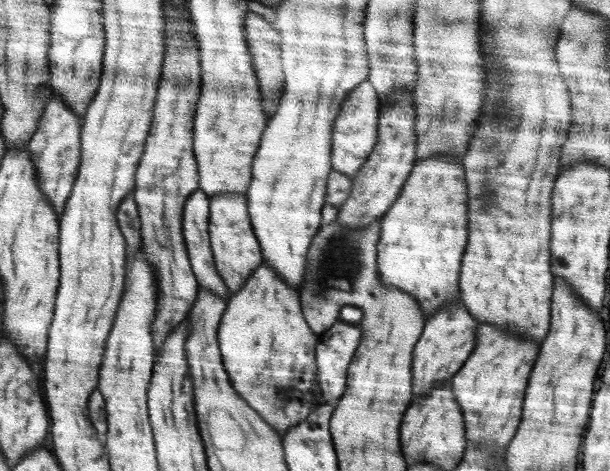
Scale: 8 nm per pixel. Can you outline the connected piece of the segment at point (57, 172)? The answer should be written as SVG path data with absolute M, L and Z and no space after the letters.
M54 94L50 99L49 108L45 109L45 116L38 133L30 141L30 150L33 151L34 161L37 162L38 175L41 178L41 188L45 191L58 214L66 213L66 205L73 196L83 161L83 123L80 117L60 95Z

